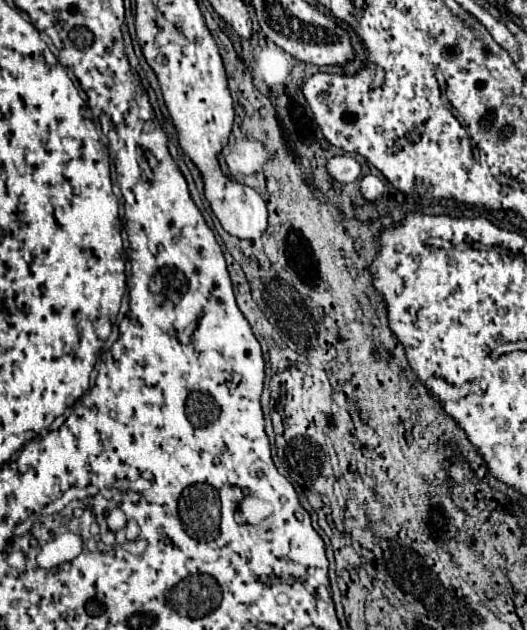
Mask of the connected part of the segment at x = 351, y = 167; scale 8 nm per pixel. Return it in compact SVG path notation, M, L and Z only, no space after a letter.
M334 156L326 162L326 170L336 182L350 184L360 176L362 166L352 156Z

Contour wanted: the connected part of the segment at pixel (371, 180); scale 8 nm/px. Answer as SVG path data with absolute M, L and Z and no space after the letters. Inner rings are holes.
M368 174L362 178L360 182L360 192L362 192L362 198L370 204L376 204L382 196L384 196L384 184L380 178Z

